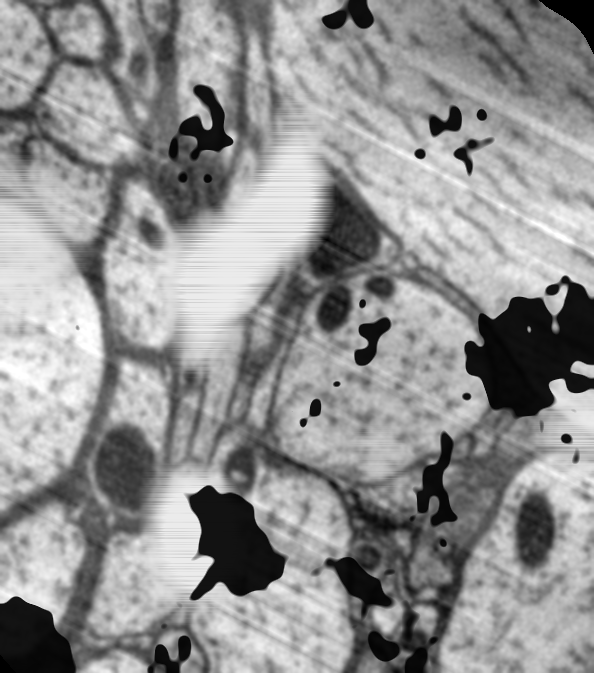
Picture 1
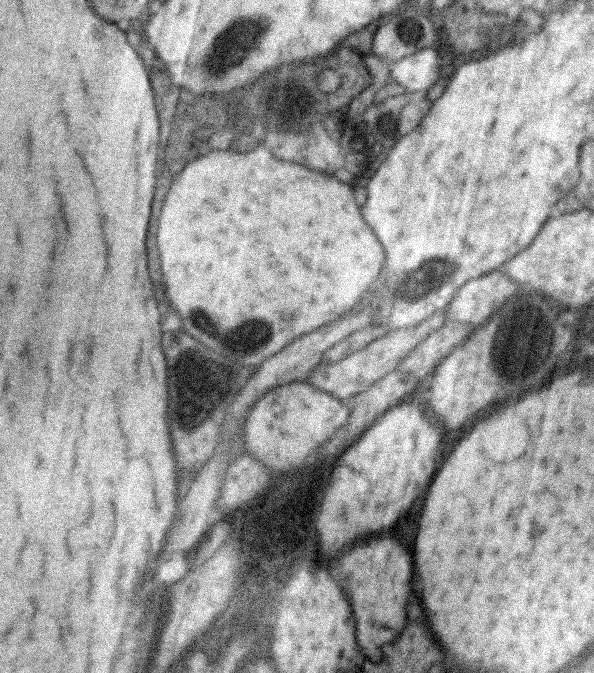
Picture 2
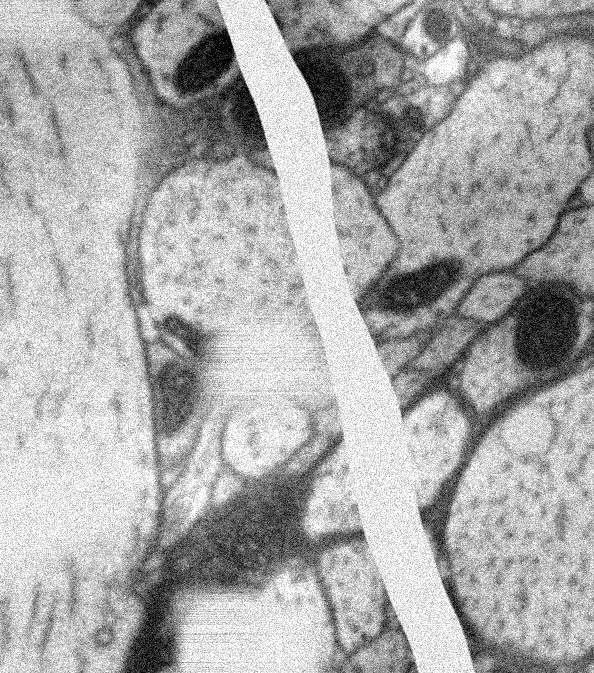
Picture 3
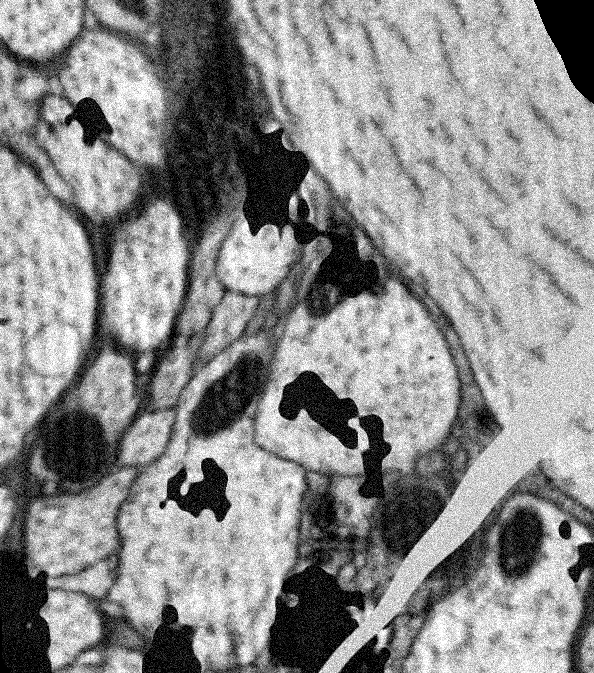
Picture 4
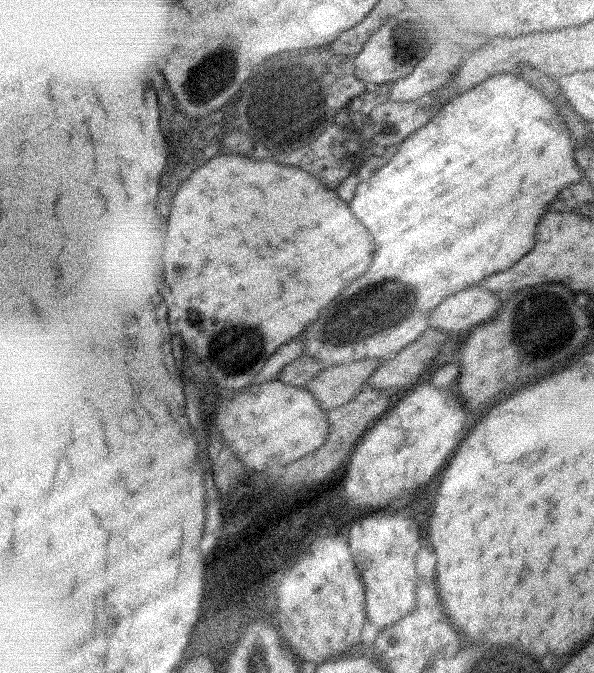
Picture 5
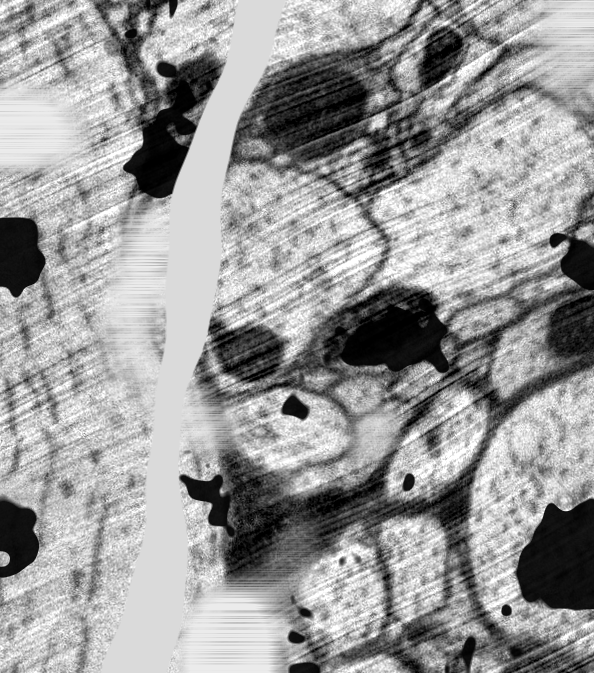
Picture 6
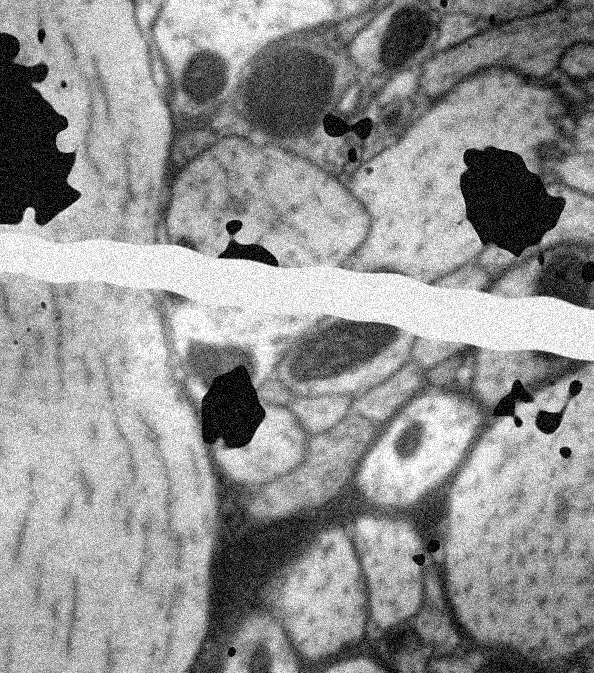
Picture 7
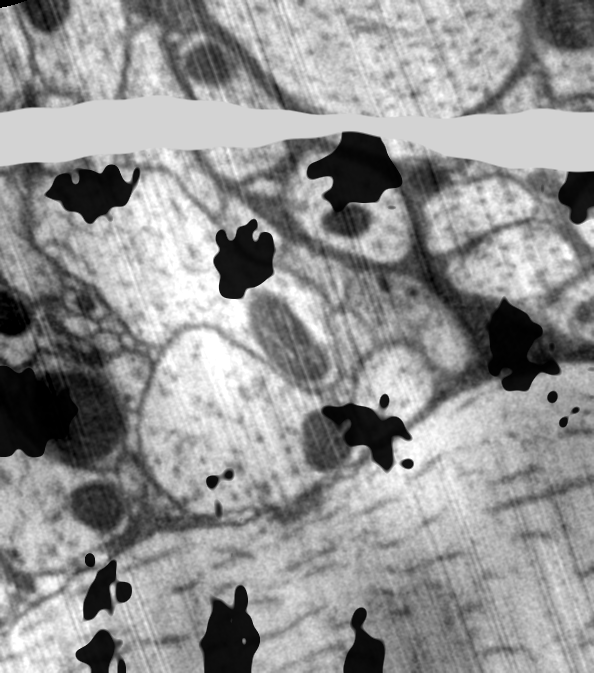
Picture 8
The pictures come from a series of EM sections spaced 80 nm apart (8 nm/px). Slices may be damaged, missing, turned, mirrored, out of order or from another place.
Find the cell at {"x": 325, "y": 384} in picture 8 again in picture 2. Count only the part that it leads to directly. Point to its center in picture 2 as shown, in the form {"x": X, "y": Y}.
{"x": 470, "y": 187}

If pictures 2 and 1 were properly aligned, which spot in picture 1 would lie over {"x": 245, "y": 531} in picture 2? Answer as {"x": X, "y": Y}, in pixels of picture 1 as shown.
{"x": 208, "y": 156}

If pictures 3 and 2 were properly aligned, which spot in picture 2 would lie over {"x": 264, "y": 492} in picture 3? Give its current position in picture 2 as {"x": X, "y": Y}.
{"x": 286, "y": 485}

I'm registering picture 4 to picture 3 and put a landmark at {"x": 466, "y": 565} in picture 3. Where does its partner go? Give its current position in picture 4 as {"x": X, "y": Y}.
{"x": 39, "y": 194}

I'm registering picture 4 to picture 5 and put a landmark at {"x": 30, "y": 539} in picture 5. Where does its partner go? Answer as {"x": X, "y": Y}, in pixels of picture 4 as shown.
{"x": 406, "y": 12}

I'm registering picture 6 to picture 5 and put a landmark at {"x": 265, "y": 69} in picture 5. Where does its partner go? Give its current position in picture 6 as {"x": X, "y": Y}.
{"x": 293, "y": 74}

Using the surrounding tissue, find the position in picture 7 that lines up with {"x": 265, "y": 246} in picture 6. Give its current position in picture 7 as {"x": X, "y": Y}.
{"x": 249, "y": 219}

